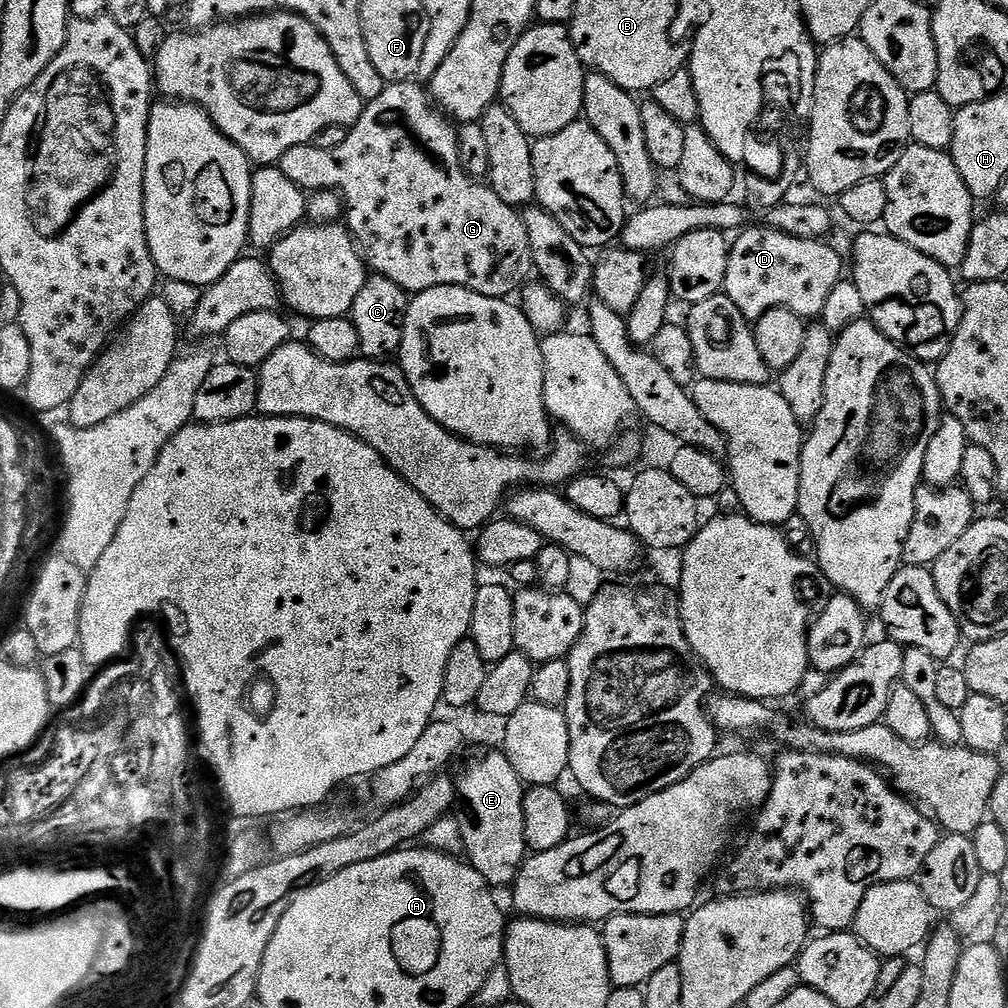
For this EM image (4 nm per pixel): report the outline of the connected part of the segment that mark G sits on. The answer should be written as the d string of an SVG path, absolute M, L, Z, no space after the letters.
M416 82L387 85L381 99L365 103L364 113L358 118L356 124L347 129L347 136L341 145L334 146L334 150L318 150L315 143L294 146L286 150L286 154L282 154L278 167L282 170L282 174L286 174L286 178L290 178L290 182L303 188L305 193L339 192L344 199L346 227L352 233L352 239L355 240L356 247L360 249L365 265L375 275L385 276L390 282L402 286L404 292L415 294L438 286L462 286L466 290L483 296L511 297L511 292L519 293L523 289L526 281L534 272L530 238L526 238L524 217L517 209L502 202L502 198L498 198L498 194L494 194L494 190L487 183L479 184L478 181L468 177L468 172L464 169L463 162L460 161L460 140L456 137L455 130L452 129L453 121L436 107L431 95L425 89L423 92L419 86L421 87Z

